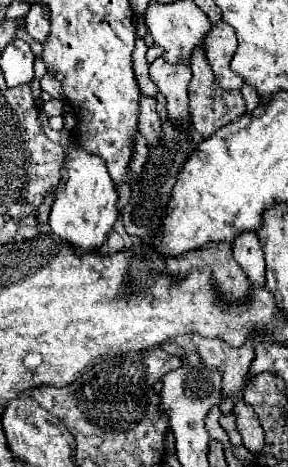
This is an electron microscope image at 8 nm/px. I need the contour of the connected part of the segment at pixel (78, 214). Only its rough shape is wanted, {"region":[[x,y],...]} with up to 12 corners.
{"region":[[72,142],[56,188],[52,232],[76,256],[118,218],[104,160]]}

